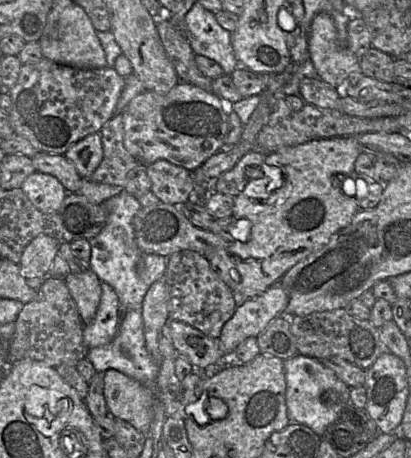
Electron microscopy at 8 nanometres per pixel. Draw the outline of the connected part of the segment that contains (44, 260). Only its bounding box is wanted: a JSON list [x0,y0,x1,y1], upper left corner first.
[18,234,61,279]

